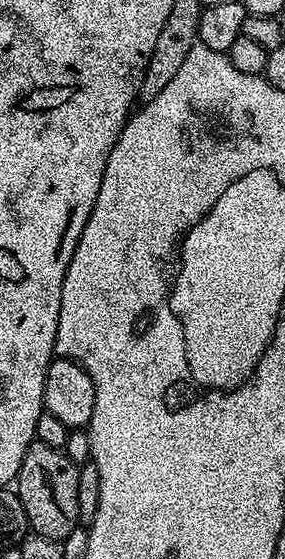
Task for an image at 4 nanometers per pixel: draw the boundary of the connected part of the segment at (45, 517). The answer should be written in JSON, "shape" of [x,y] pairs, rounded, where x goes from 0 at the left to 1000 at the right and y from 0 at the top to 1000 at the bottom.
{"shape":[[[133,789],[102,796],[88,825],[74,825],[60,884],[74,903],[88,903],[98,945],[119,955],[214,968],[270,948],[281,941],[270,911],[274,859],[277,835],[242,819],[225,801]]]}

